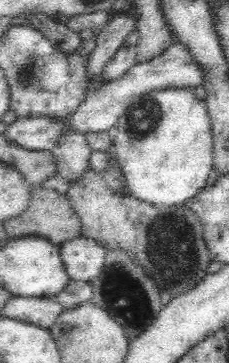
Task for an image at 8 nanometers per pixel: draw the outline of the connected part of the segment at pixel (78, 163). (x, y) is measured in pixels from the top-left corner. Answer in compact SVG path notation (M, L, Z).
M72 124L60 135L52 148L52 153L56 158L56 167L60 177L68 183L75 182L89 167L88 160L93 149L86 141L84 133Z

